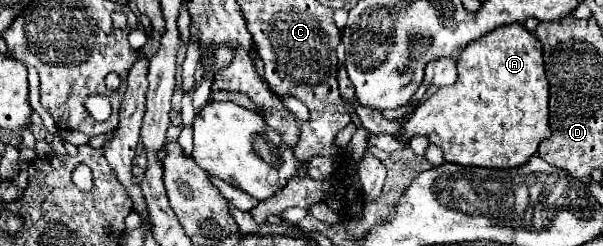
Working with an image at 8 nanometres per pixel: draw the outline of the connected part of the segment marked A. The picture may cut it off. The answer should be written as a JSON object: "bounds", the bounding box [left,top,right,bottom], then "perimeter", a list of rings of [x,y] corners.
{"bounds":[395,24,549,168],"perimeter":[[[523,24],[499,26],[497,30],[485,34],[467,44],[457,60],[459,78],[453,86],[439,88],[429,96],[411,120],[405,122],[401,132],[395,136],[399,142],[409,144],[413,136],[425,136],[431,144],[443,150],[443,158],[459,166],[483,166],[483,168],[517,168],[523,166],[535,152],[541,140],[549,138],[549,84],[543,70],[541,42],[523,28]]]}

